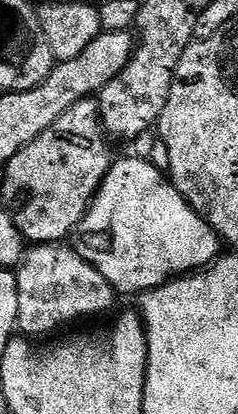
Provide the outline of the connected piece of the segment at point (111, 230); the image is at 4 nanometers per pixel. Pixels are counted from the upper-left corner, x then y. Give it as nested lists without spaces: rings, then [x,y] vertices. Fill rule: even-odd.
[[[118,160],[111,163],[86,212],[76,229],[76,251],[86,263],[91,264],[107,284],[119,293],[145,294],[152,288],[161,288],[171,278],[201,270],[217,261],[220,237],[176,191],[165,175],[158,173],[154,164],[146,160]]]

